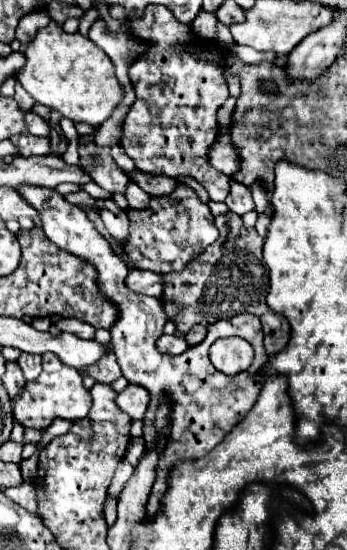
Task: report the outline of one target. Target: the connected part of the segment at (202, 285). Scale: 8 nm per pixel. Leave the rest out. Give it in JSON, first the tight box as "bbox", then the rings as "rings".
{"bbox":[163,213,269,333],"rings":[[[235,213],[215,217],[219,239],[209,245],[199,257],[189,261],[183,271],[167,273],[167,289],[163,305],[169,321],[175,323],[177,331],[187,333],[193,325],[211,325],[219,317],[233,317],[235,313],[253,313],[261,317],[269,311],[265,297],[269,291],[269,279],[265,277],[263,265],[263,237],[257,235],[255,227],[247,229],[243,219]]]}

